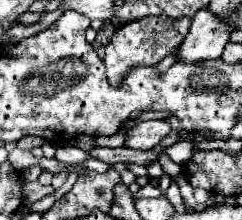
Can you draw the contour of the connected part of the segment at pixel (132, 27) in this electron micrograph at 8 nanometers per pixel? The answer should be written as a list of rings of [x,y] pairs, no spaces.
[[[146,16],[140,20],[132,20],[118,30],[114,30],[110,42],[106,44],[106,76],[110,84],[120,84],[122,76],[132,68],[132,66],[150,66],[158,64],[164,56],[174,52],[174,46],[186,38],[186,30],[190,30],[192,18],[180,18],[180,20],[170,20],[166,16]]]

